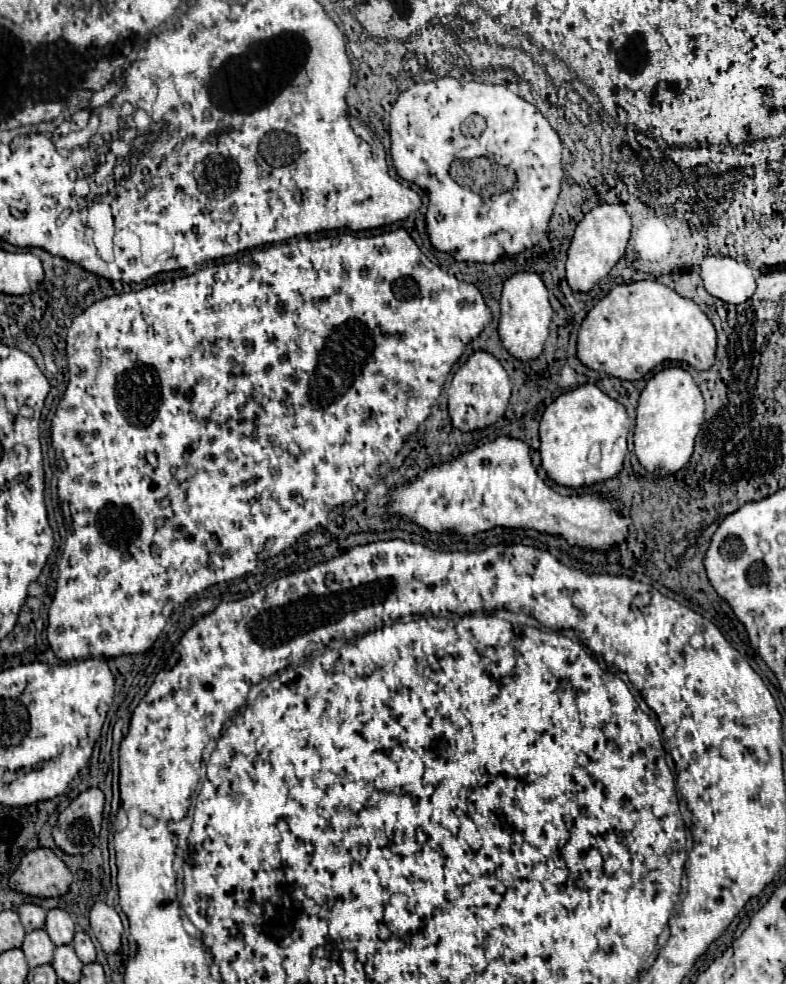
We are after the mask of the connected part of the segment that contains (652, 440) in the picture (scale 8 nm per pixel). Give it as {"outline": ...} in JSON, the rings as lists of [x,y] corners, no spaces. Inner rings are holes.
{"outline":[[[676,365],[658,371],[642,389],[636,409],[634,453],[644,469],[658,475],[682,469],[694,451],[694,439],[704,421],[704,397],[692,375]]]}

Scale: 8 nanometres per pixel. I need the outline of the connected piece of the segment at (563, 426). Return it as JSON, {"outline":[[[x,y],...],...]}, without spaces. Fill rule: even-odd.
{"outline":[[[580,385],[572,391],[562,393],[556,401],[552,401],[540,421],[540,459],[548,477],[566,487],[582,487],[598,481],[606,481],[614,477],[622,469],[622,461],[626,455],[626,437],[630,431],[630,419],[622,403],[608,397],[596,385]]]}

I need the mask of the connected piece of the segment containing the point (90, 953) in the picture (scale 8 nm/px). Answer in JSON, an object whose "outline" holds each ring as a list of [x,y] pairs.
{"outline":[[[80,927],[76,929],[72,947],[74,947],[74,951],[76,951],[76,955],[80,957],[82,963],[92,963],[92,961],[96,961],[96,947],[94,947],[92,939],[88,937],[88,933],[84,933]]]}

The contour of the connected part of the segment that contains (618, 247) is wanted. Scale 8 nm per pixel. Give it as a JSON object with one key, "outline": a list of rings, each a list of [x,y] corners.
{"outline":[[[598,205],[584,215],[584,219],[576,225],[568,257],[566,261],[566,279],[574,291],[590,291],[602,277],[610,273],[610,269],[624,255],[624,249],[630,239],[630,215],[624,207],[618,205]]]}

